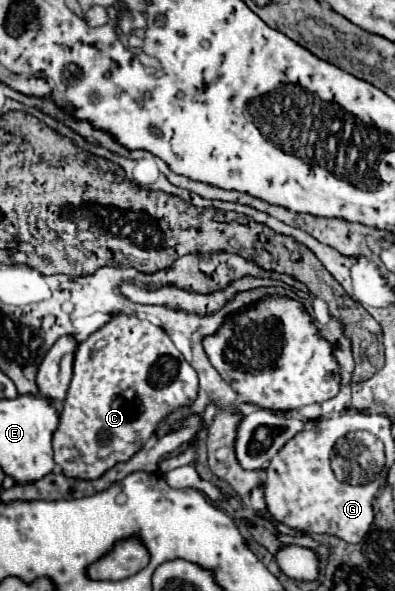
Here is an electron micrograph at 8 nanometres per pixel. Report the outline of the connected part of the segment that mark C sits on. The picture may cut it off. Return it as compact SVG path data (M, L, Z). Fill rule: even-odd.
M129 314L113 316L109 326L97 330L93 342L81 342L79 348L73 336L61 336L45 356L43 364L39 366L37 384L41 394L49 394L49 398L53 400L63 400L67 394L61 410L59 426L53 432L55 462L57 466L61 466L65 476L83 478L83 480L95 480L115 464L127 462L133 454L139 452L145 440L149 440L149 436L155 432L159 422L173 408L187 406L189 402L193 402L193 398L197 398L197 372L175 348L171 338L149 320L139 320L137 316L129 316ZM99 340L107 342L105 348L93 350L95 342Z

